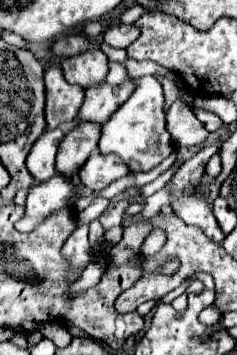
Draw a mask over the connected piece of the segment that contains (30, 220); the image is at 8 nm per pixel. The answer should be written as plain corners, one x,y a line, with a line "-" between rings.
56,174
48,182
34,184
26,200
26,212
20,218
20,222
16,222
18,232
30,232
52,212
70,206
72,198
74,198
74,186
72,180
68,180
66,176

